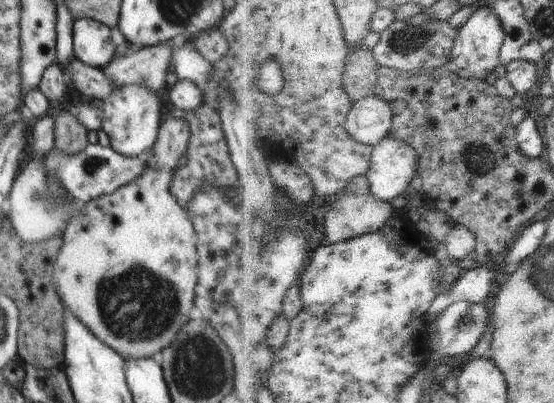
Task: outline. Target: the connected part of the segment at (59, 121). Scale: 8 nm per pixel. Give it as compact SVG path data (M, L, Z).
M61 111L54 119L54 143L57 150L67 154L80 154L89 145L89 130L69 112Z

